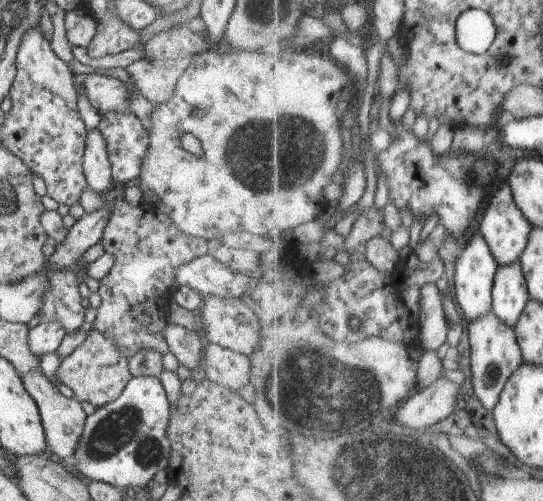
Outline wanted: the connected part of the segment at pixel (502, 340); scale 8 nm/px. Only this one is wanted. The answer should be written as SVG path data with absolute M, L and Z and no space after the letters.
M493 309L479 320L471 322L468 328L472 386L479 406L491 414L506 388L507 381L524 363L522 347L519 346L516 328L505 324Z

